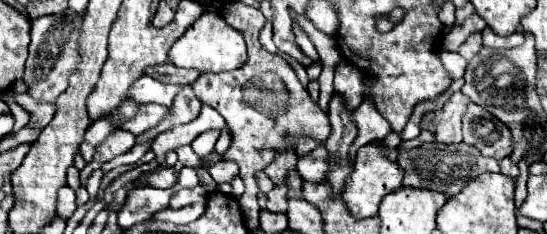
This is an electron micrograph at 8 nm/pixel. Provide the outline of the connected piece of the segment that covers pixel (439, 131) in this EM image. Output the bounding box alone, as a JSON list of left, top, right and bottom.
[399,93,469,149]

